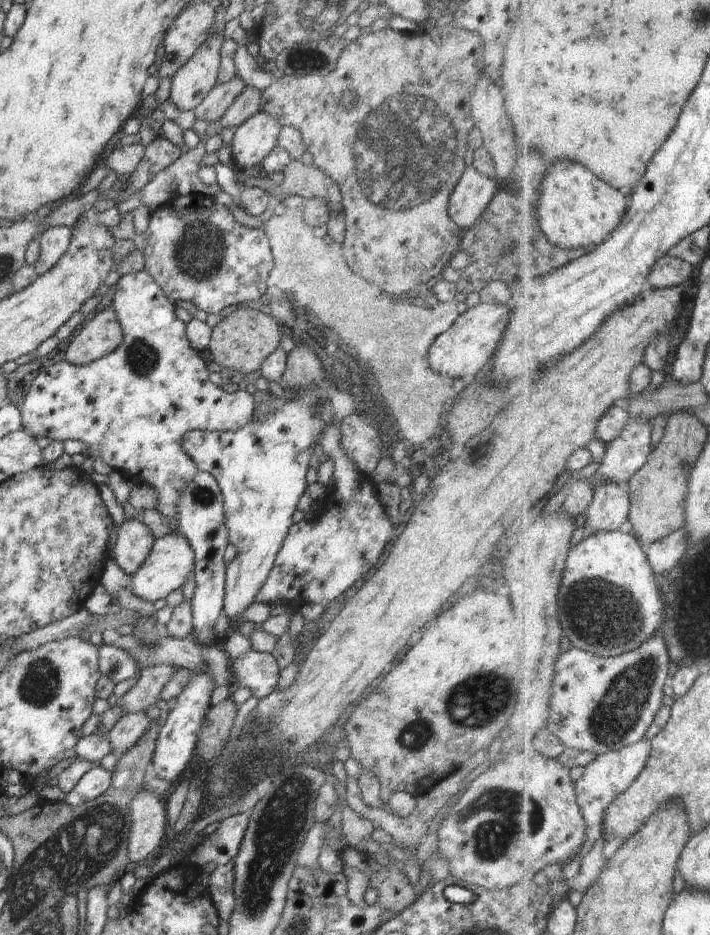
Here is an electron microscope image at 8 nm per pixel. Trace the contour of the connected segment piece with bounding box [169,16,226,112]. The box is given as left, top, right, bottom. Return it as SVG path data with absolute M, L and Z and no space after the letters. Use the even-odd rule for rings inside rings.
M217 16L214 26L208 32L206 42L190 57L190 60L178 70L172 77L170 88L170 102L184 112L196 108L205 98L212 88L217 85L218 68L220 68L220 50L224 47L224 27L226 22L221 16Z

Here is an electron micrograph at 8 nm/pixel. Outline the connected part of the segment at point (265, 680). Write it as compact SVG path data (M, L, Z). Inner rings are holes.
M254 650L231 660L230 672L234 674L234 687L250 688L259 699L276 691L276 684L280 678L276 658L271 654Z

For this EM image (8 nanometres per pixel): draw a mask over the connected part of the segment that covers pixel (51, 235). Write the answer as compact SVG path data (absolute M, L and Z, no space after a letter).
M65 226L48 228L38 235L38 239L40 254L33 267L39 275L44 275L54 264L58 264L58 260L68 250L68 244L72 240L72 230Z

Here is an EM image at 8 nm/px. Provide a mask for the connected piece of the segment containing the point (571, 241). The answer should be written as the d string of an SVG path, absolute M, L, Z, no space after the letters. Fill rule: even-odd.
M562 160L552 164L542 184L539 219L546 238L566 250L595 248L604 244L621 227L629 211L628 200L619 188L602 180L584 164Z

